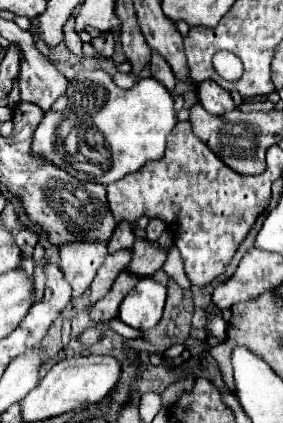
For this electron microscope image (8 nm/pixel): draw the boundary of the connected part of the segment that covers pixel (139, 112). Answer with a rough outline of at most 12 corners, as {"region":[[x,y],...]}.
{"region":[[80,71],[32,149],[110,185],[162,159],[174,97]]}

